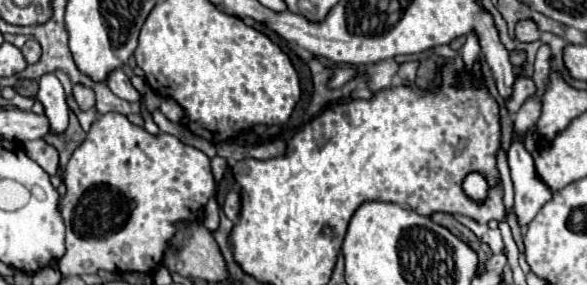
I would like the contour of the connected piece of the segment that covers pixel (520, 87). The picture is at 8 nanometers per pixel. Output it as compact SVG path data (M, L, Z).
M516 79L512 99L506 103L508 111L510 111L510 113L516 113L516 111L520 109L520 105L524 103L524 99L528 99L528 97L530 97L534 91L536 91L534 81L530 81L530 79Z

